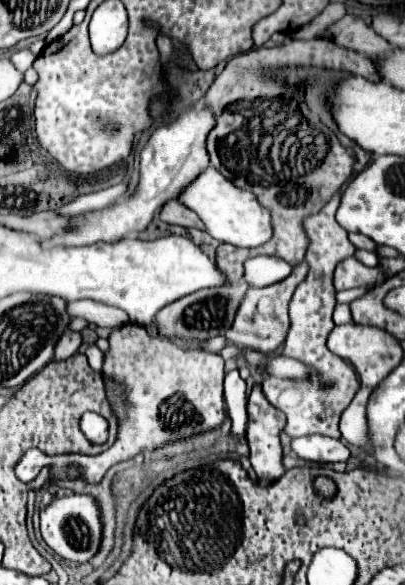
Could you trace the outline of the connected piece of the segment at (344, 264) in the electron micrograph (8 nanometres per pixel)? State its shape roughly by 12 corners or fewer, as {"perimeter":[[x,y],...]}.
{"perimeter":[[355,256],[335,268],[335,290],[371,288],[385,280],[383,266],[369,268]]}

